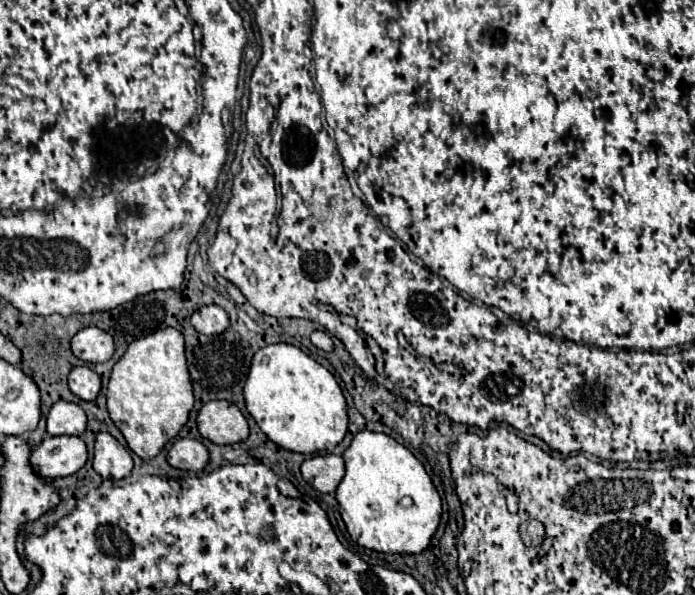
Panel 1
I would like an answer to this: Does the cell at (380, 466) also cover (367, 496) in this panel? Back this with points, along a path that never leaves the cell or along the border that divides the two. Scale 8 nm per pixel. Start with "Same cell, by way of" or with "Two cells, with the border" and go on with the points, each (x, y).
Same cell, by way of (376, 481)

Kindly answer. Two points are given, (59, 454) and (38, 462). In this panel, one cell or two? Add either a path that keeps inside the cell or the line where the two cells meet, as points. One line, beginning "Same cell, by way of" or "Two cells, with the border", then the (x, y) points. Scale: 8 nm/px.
Same cell, by way of (49, 461)

